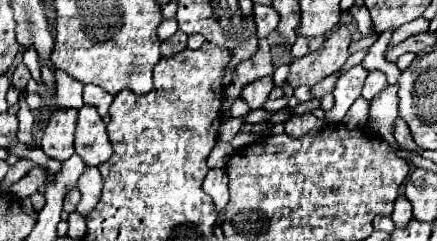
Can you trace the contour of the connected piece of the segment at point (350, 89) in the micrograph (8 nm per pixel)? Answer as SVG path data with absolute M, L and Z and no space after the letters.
M356 65L338 77L336 87L334 87L336 103L330 111L326 111L326 115L324 115L326 123L340 123L344 119L346 111L350 109L350 105L356 101L356 97L362 91L366 75L368 75L368 71L362 65Z

